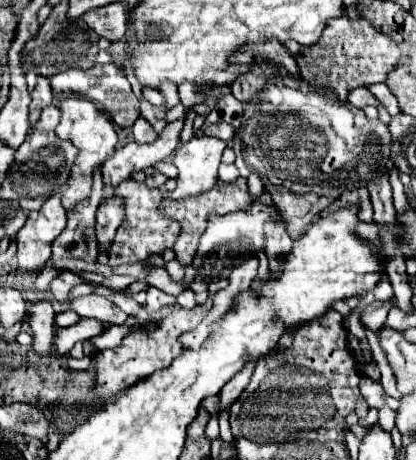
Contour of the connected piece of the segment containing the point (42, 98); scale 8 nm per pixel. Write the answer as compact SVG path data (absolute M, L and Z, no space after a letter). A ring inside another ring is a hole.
M40 76L38 84L36 84L34 92L32 92L32 104L30 104L30 110L28 110L28 114L30 114L30 128L36 126L36 122L40 120L42 110L46 106L50 106L52 102L54 102L54 98L52 98L52 92L50 92L50 80Z

